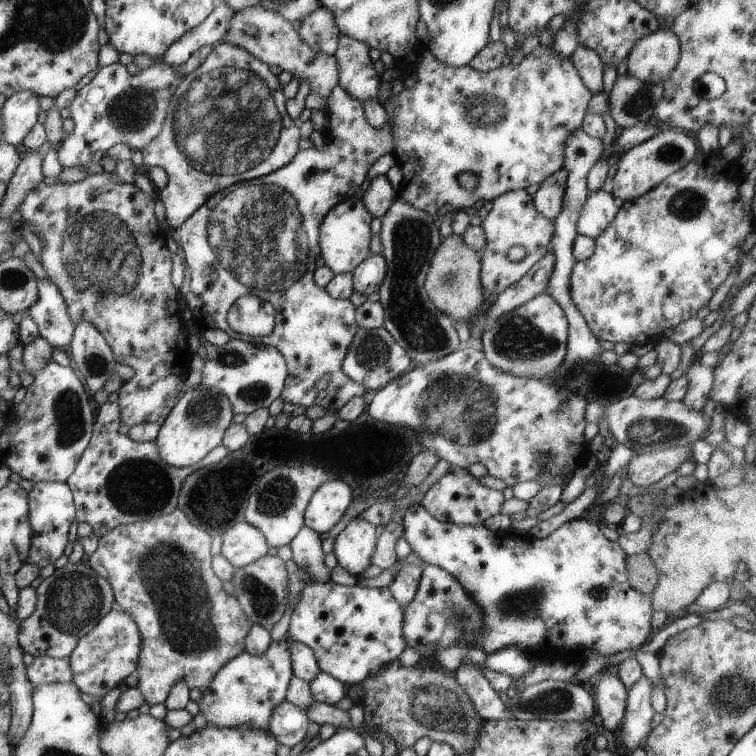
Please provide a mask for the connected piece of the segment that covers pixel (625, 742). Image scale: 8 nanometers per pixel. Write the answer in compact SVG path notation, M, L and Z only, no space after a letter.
M644 675L626 690L627 705L619 733L622 746L628 750L638 748L652 728L652 716L655 714L651 703L652 691L651 680Z

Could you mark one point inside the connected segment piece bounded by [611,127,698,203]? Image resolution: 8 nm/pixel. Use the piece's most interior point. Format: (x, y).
(645, 165)

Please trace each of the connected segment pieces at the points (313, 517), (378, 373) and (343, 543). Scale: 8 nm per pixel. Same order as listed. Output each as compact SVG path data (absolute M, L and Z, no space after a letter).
M342 479L324 482L312 495L305 510L305 525L314 532L328 532L354 499L353 488Z
M359 328L348 347L344 362L342 362L344 374L368 390L384 388L386 384L410 371L414 366L415 363L410 358L410 354L384 328Z
M354 516L335 538L333 553L337 562L356 578L370 567L376 550L378 526Z

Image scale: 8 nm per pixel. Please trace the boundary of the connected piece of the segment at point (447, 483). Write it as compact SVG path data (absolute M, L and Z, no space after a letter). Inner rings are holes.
M452 465L448 473L430 487L419 503L436 520L462 526L478 526L483 525L490 516L500 513L504 501L502 491L481 484L478 478L470 474L468 468Z

